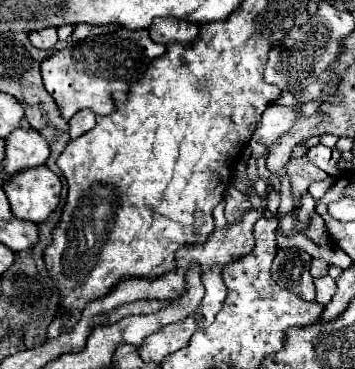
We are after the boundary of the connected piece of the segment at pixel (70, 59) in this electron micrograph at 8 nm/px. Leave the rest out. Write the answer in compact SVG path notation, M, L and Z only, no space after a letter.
M119 27L109 35L97 35L83 41L71 41L61 51L55 51L41 63L41 77L47 93L55 99L61 115L69 121L77 111L91 109L95 115L109 115L115 111L111 93L127 91L131 81L137 81L147 65L165 53L165 45L149 39L145 29Z

